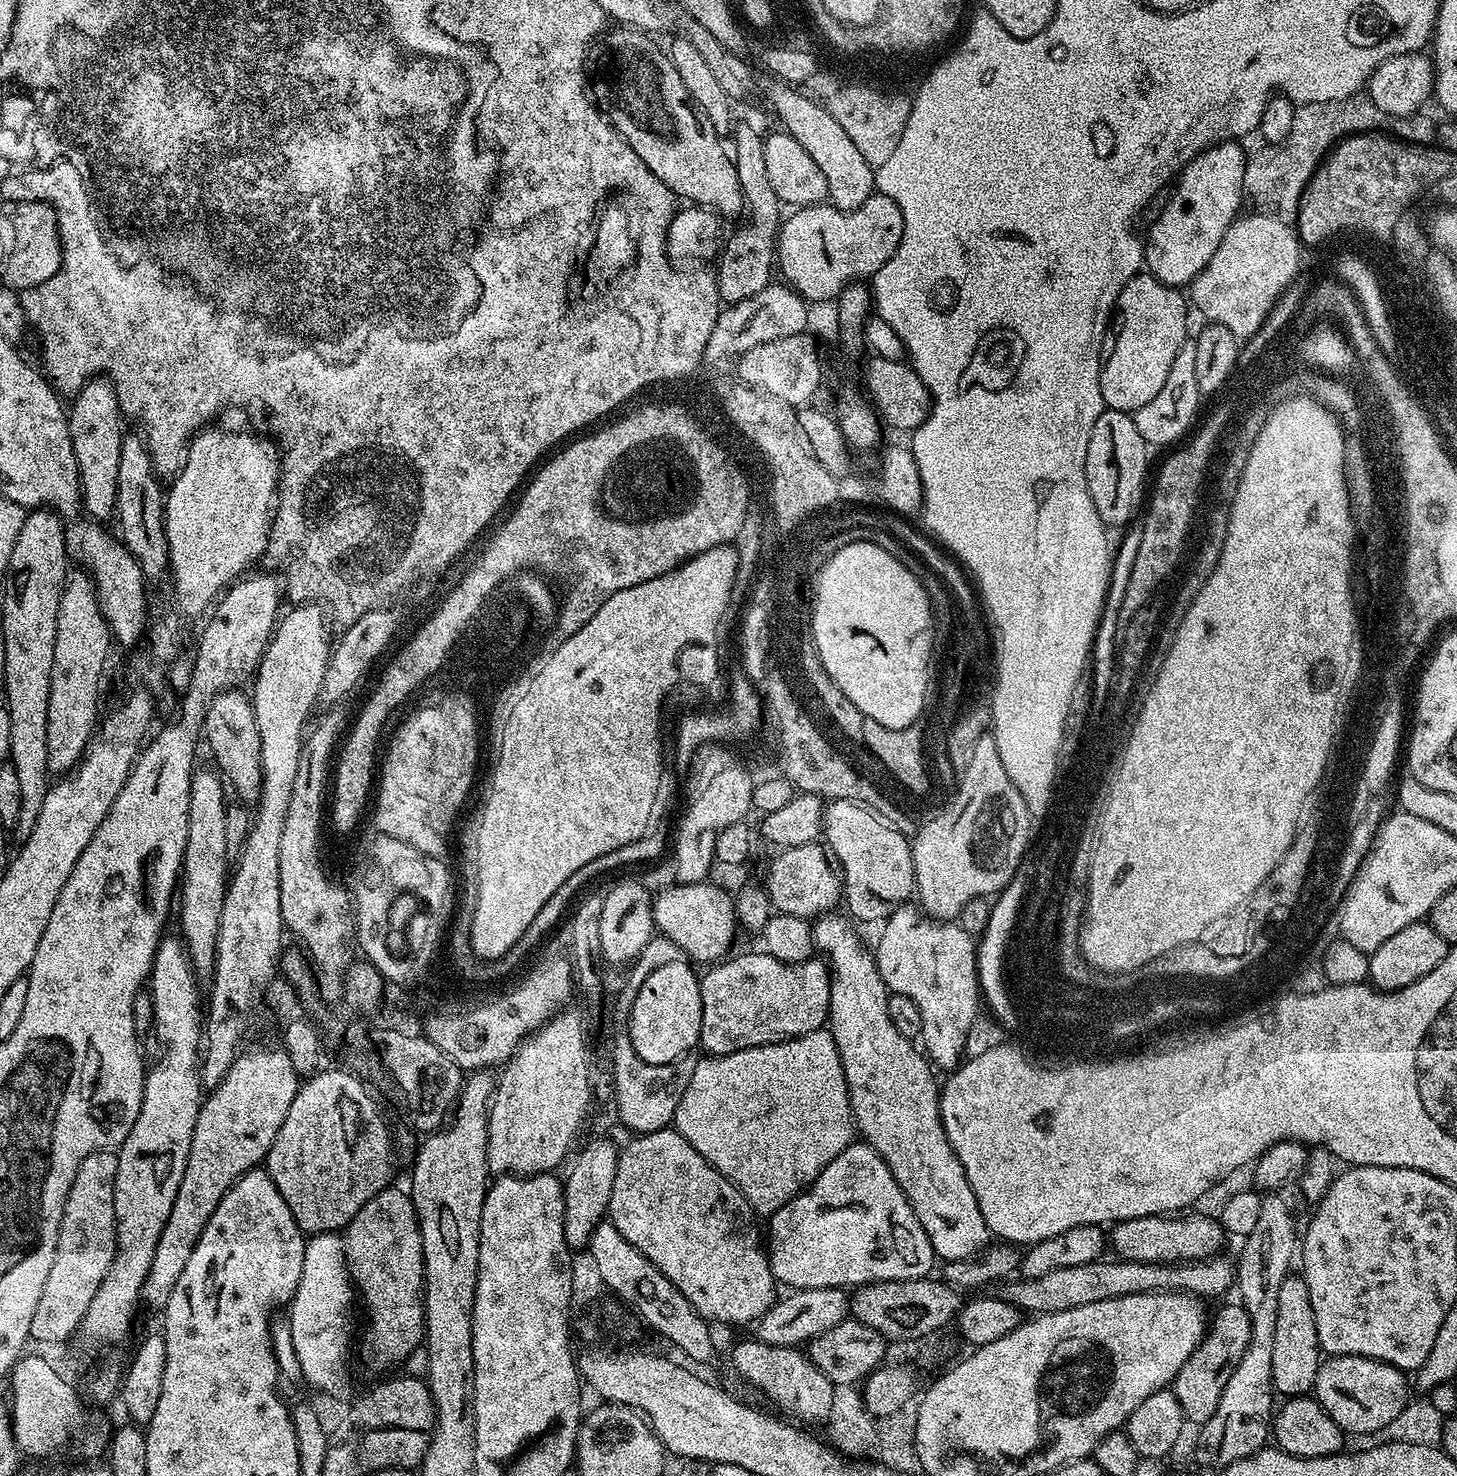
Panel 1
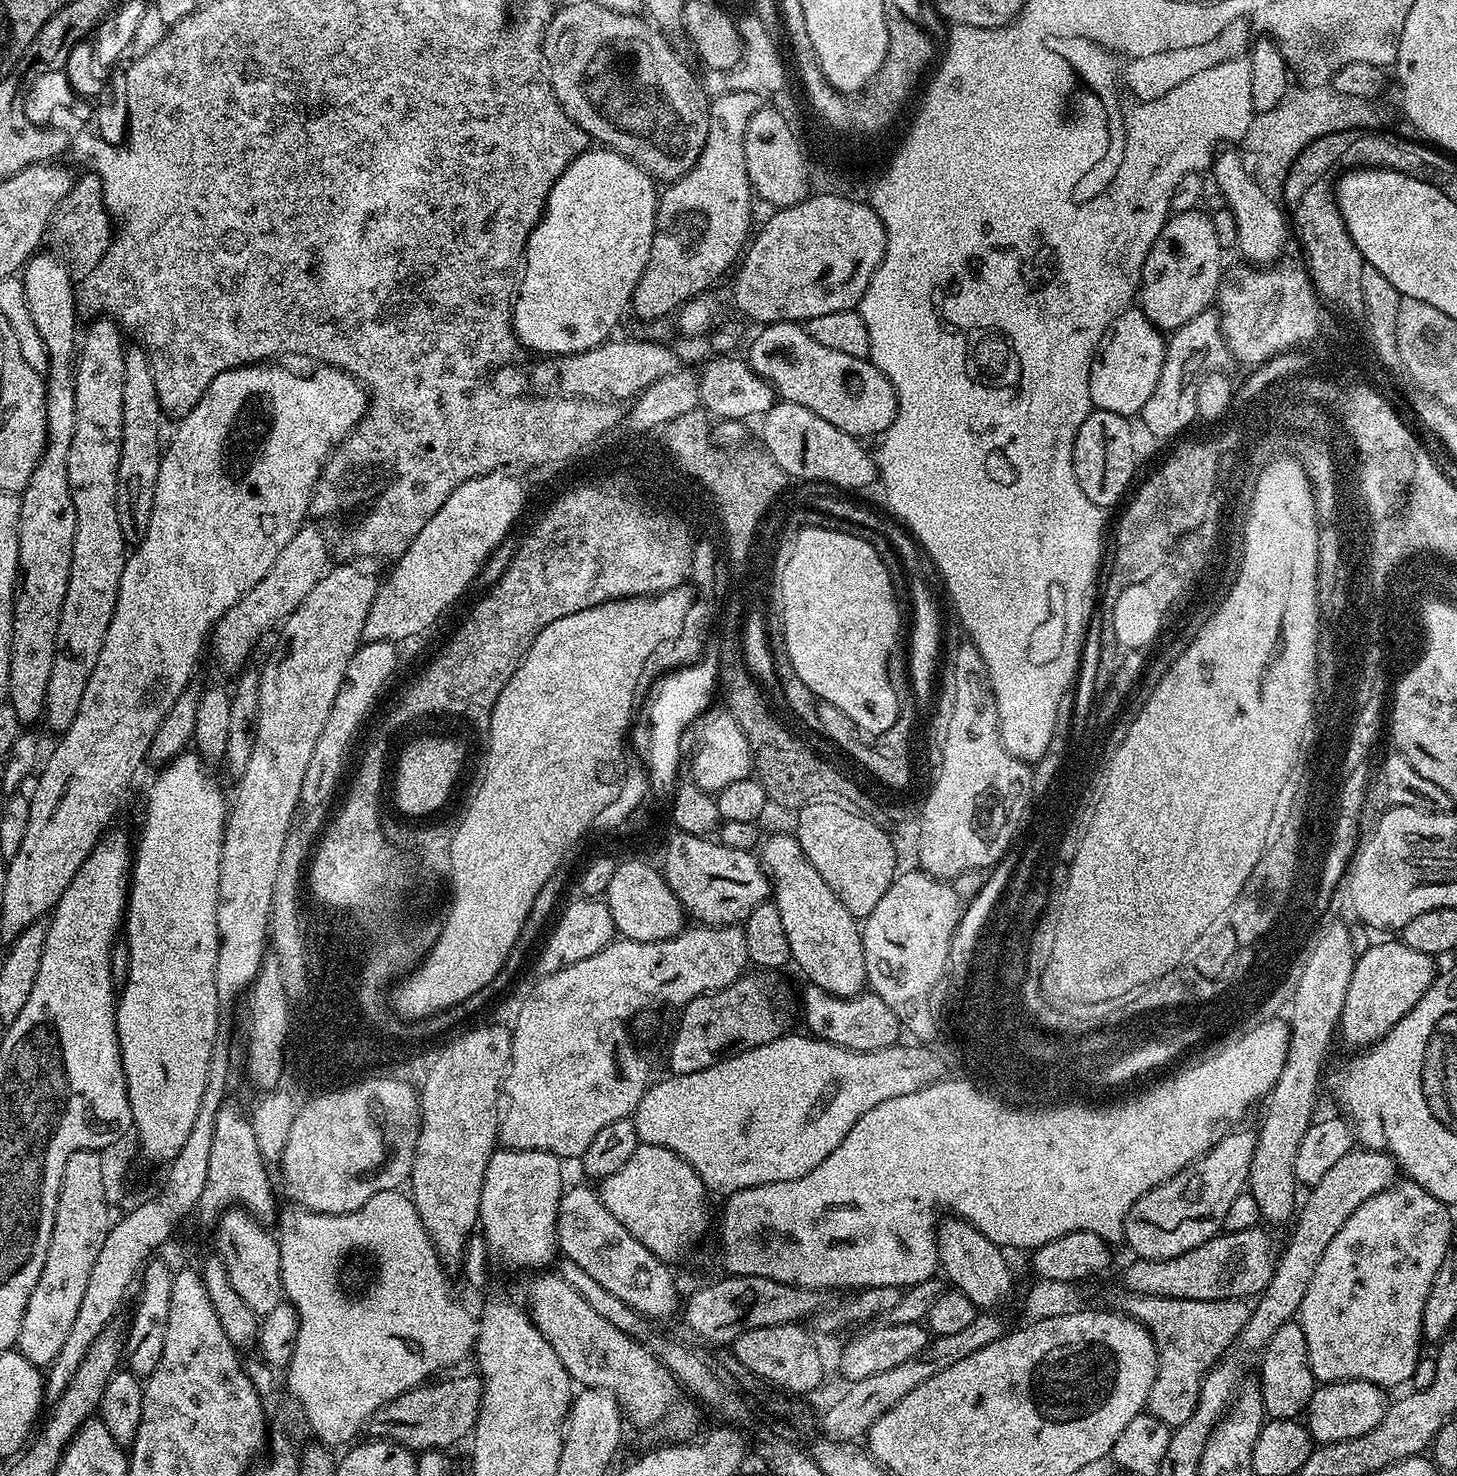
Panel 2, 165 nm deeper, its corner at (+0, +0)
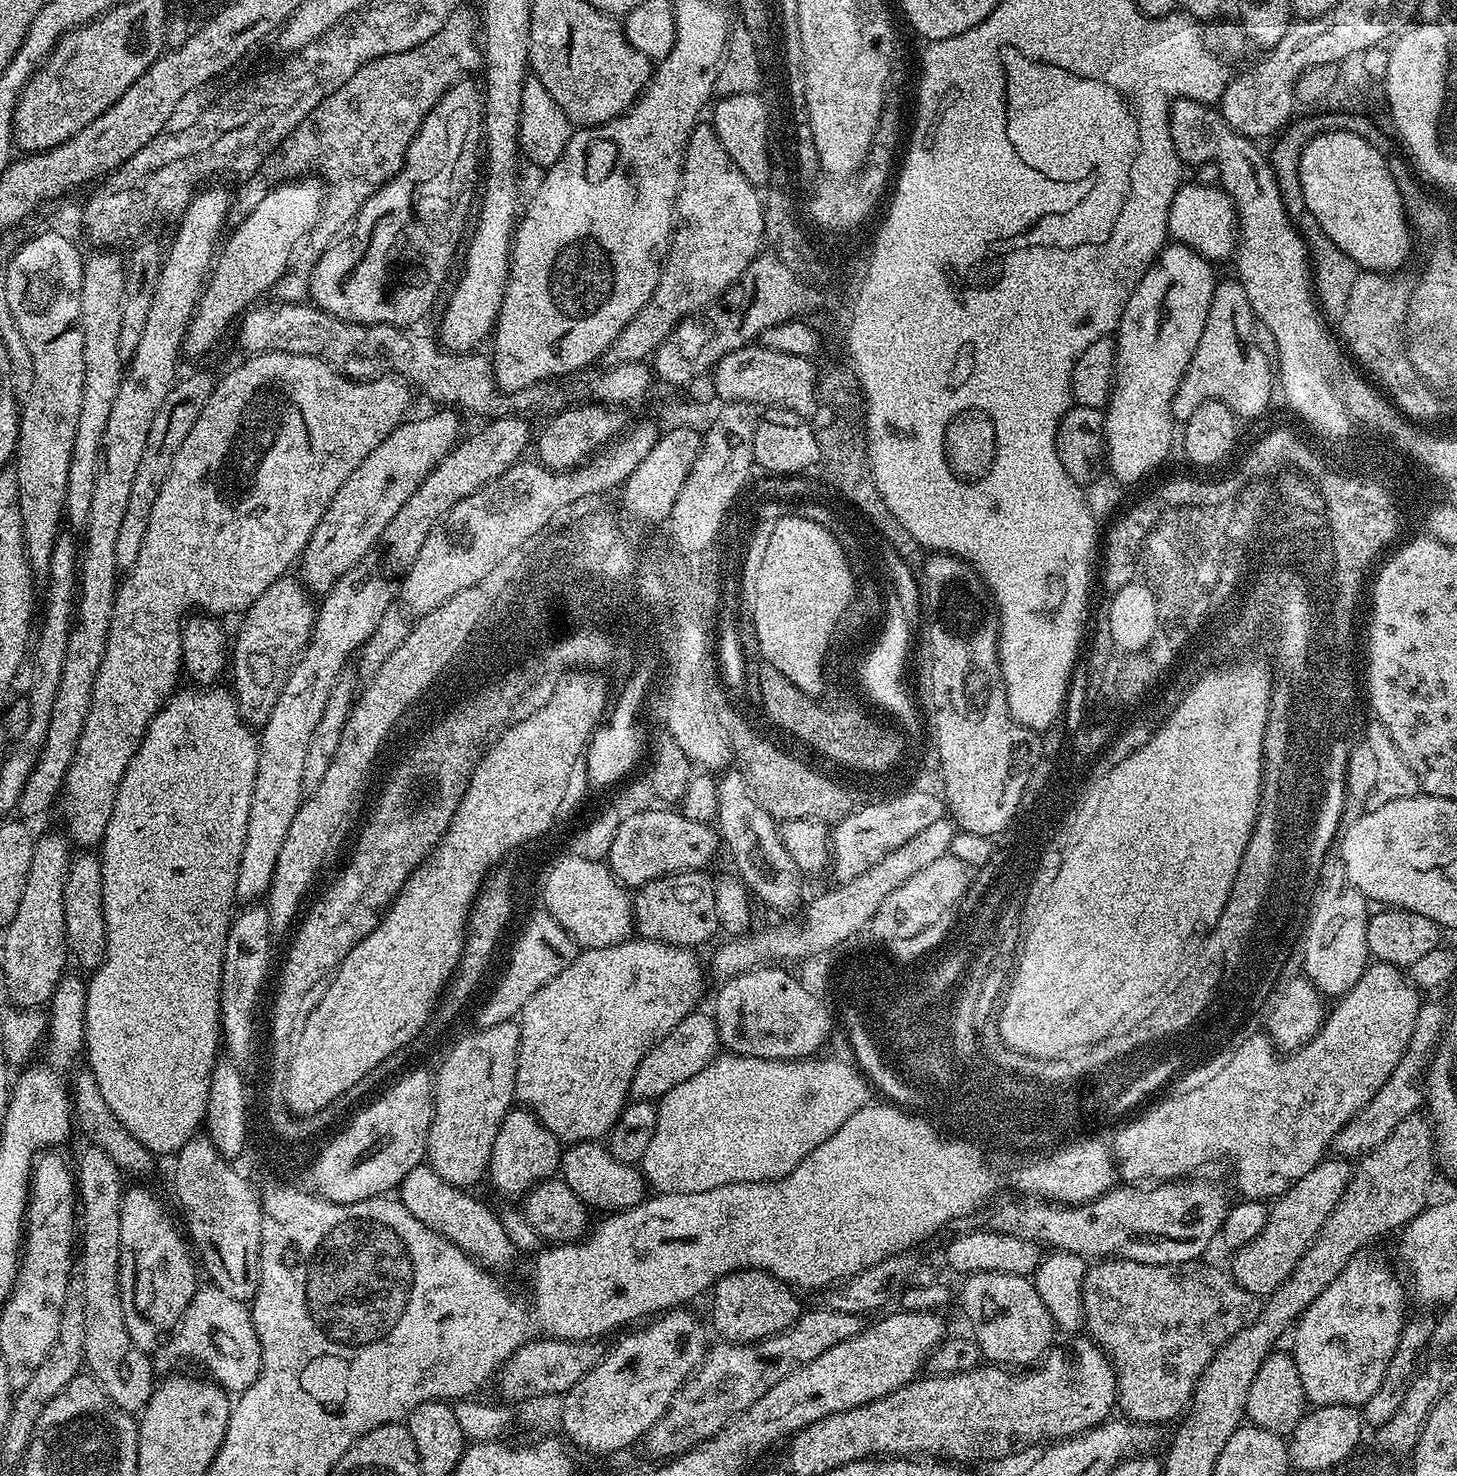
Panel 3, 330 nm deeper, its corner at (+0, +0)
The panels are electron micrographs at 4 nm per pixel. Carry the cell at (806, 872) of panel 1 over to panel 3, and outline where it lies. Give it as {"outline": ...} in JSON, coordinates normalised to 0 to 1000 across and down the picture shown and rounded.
{"outline":[[[483,589],[465,591],[463,593],[456,593],[454,596],[447,596],[436,605],[434,619],[435,629],[441,636],[451,637],[455,640],[463,640],[467,642],[477,643],[478,640],[483,640],[493,631],[491,617],[490,617],[490,596]]]}

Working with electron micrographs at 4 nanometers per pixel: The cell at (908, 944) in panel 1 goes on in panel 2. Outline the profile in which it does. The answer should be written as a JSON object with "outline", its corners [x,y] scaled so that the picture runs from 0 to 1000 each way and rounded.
{"outline":[[[633,589],[628,590],[618,590],[608,603],[608,606],[605,606],[603,614],[600,614],[596,621],[592,621],[592,636],[596,661],[595,669],[601,672],[603,676],[605,676],[605,679],[608,679],[608,682],[611,682],[611,684],[615,688],[620,688],[620,691],[623,691],[623,694],[620,699],[623,701],[626,701],[624,703],[627,705],[638,706],[643,704],[644,699],[642,691],[640,689],[640,681],[635,679],[634,672],[637,672],[637,669],[642,669],[640,667],[642,661],[649,661],[649,657],[652,653],[653,637],[658,627],[660,613],[658,607],[655,606],[653,598],[643,596]]]}

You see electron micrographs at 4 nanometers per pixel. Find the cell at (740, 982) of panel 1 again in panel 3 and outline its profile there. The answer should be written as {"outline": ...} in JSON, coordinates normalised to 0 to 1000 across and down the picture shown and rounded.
{"outline":[[[476,684],[471,690],[468,690],[468,692],[465,692],[465,695],[463,695],[463,698],[460,698],[460,701],[452,705],[443,714],[443,717],[438,720],[438,725],[435,725],[431,739],[434,745],[452,746],[454,743],[463,738],[463,736],[468,736],[471,730],[476,730],[479,725],[482,725],[487,719],[491,717],[493,715],[491,692],[487,686],[485,688],[480,685]]]}

